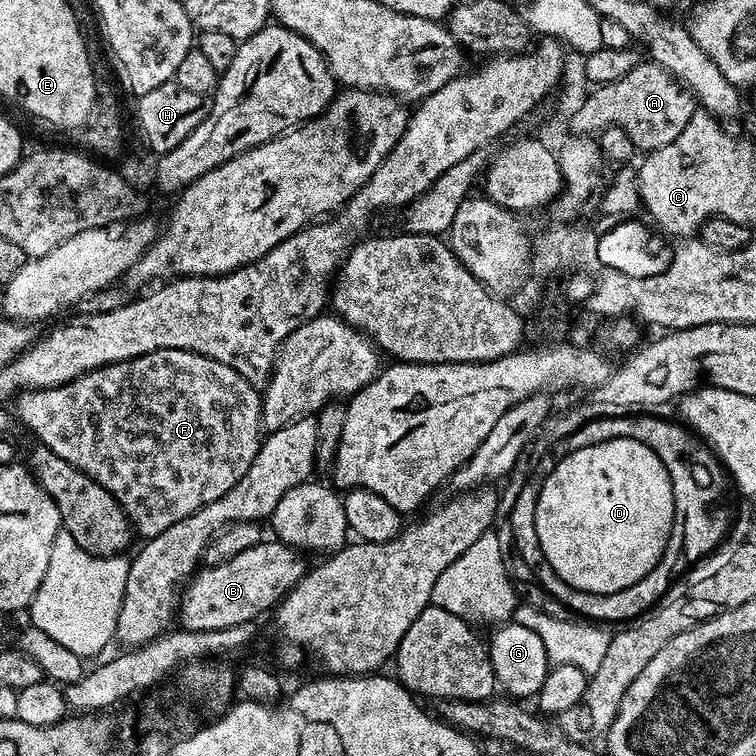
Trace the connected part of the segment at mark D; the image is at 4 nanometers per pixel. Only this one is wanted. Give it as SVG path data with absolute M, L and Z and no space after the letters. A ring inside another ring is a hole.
M618 438L610 442L598 442L594 446L582 446L582 450L574 450L555 462L557 464L553 466L552 473L545 478L544 485L536 496L536 540L540 543L541 554L544 555L543 563L556 571L558 578L562 578L570 586L594 594L614 594L614 590L626 590L626 586L634 586L634 582L646 578L646 574L650 574L652 567L660 561L660 555L668 544L674 518L674 494L670 486L670 474L666 466L662 466L658 454L654 454L654 450L650 450L650 446L642 442Z

